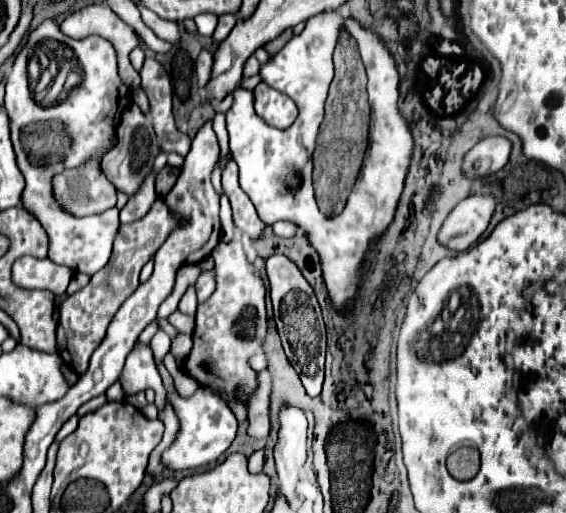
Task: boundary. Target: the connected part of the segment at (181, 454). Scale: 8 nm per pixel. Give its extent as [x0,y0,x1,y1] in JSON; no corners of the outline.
[157,362,238,472]

